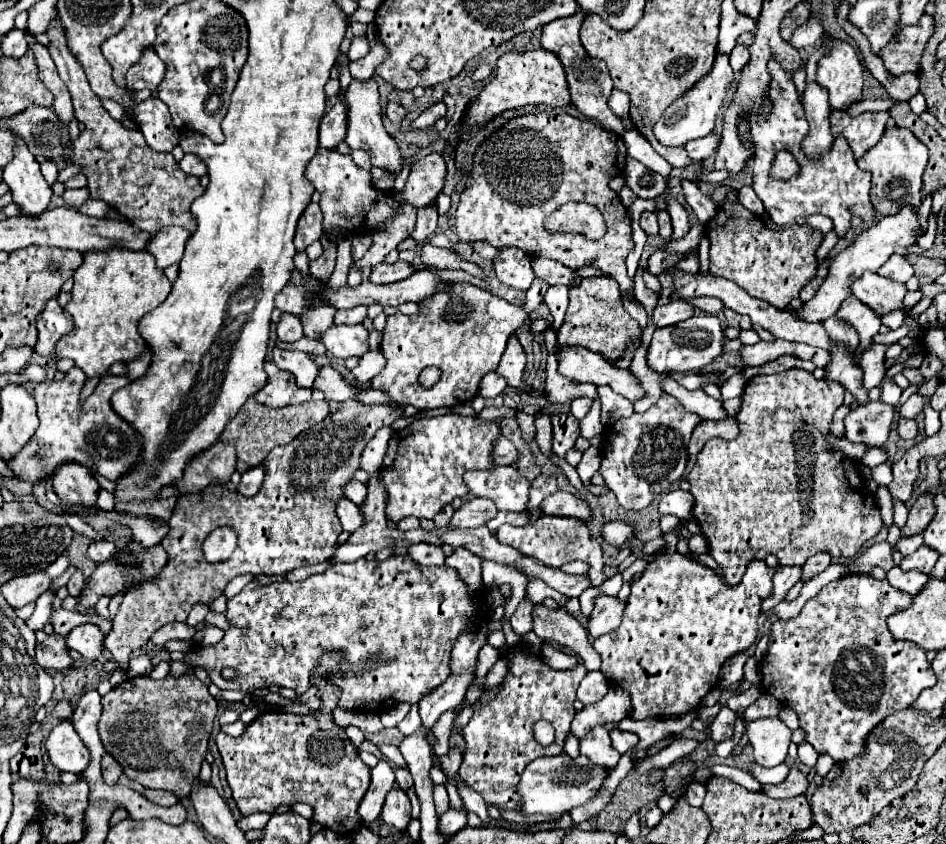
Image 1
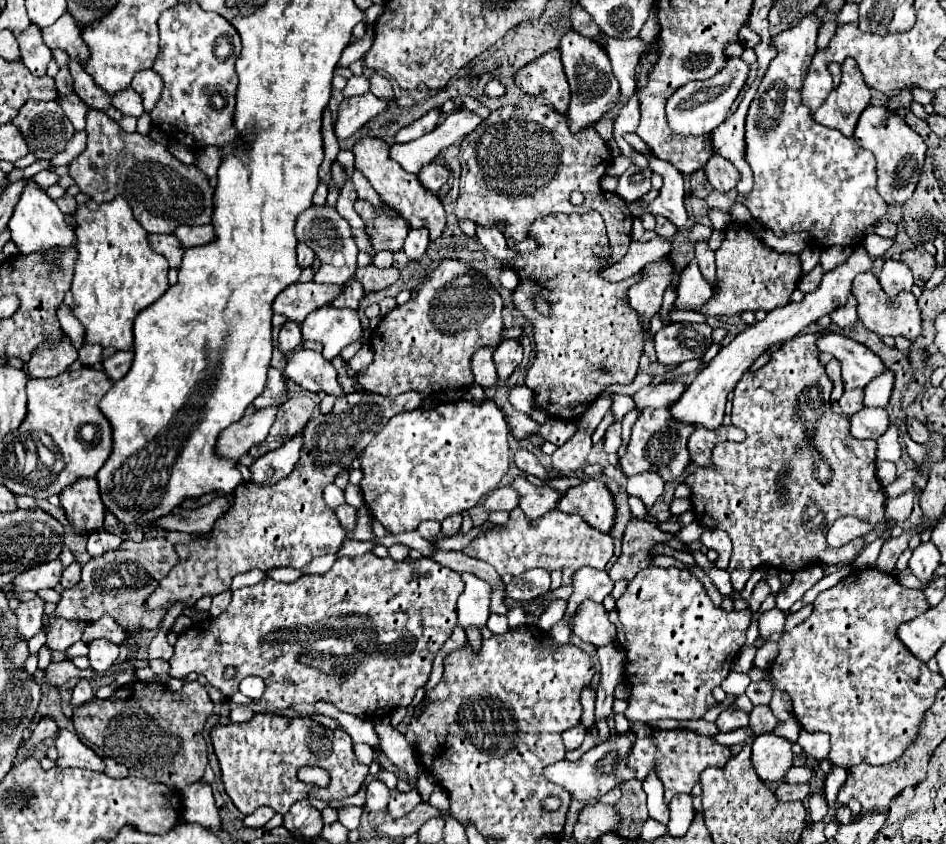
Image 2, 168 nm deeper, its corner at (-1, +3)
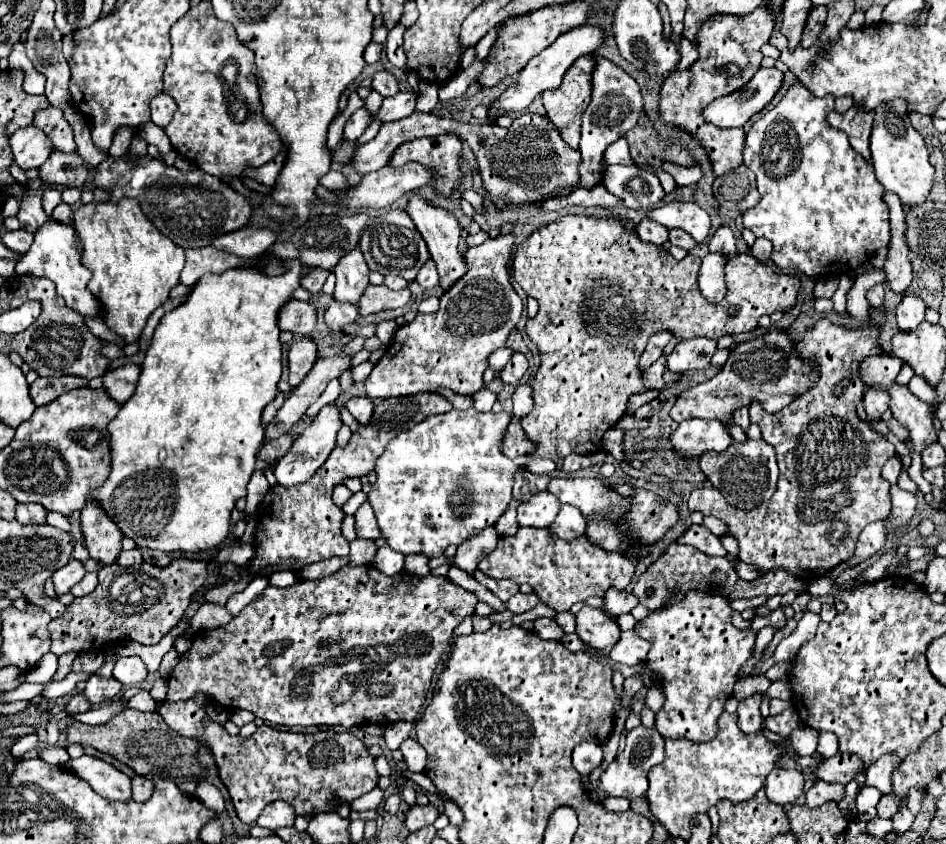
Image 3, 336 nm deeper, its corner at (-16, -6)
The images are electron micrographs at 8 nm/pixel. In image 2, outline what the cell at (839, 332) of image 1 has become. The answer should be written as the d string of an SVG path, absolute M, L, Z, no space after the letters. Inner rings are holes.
M849 295L847 303L837 307L837 311L831 313L831 321L837 323L839 327L851 327L857 321L857 299L853 299L853 295Z

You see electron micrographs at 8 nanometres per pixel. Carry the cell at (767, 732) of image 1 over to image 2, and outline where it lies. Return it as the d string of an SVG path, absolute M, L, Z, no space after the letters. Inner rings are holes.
M763 733L755 737L751 749L753 749L751 761L757 777L761 777L761 781L765 783L783 781L785 773L793 765L791 743L773 733Z

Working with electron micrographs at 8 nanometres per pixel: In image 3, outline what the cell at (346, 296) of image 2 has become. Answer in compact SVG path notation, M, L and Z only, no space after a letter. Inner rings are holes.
M360 248L356 252L350 252L340 260L340 268L336 268L336 288L334 288L334 300L338 302L350 302L358 304L364 290L368 288L368 266L364 262L364 256Z

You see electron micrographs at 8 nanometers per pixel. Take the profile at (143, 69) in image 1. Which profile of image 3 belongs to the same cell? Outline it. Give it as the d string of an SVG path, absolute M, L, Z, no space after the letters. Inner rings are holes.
M160 92L158 96L154 96L150 108L152 108L152 122L154 122L156 126L162 126L162 128L170 124L174 112L178 110L174 98L168 96L166 92Z

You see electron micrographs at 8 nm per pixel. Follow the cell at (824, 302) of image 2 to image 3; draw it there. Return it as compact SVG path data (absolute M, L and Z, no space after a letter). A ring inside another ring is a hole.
M686 420L670 436L672 448L686 460L698 458L706 450L722 452L732 444L728 424L720 420Z

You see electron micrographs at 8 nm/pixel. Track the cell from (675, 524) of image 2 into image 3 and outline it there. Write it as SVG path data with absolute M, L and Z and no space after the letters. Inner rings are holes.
M692 524L680 538L680 544L690 544L708 556L726 556L726 550L720 544L720 538L714 536L708 528L700 524Z

